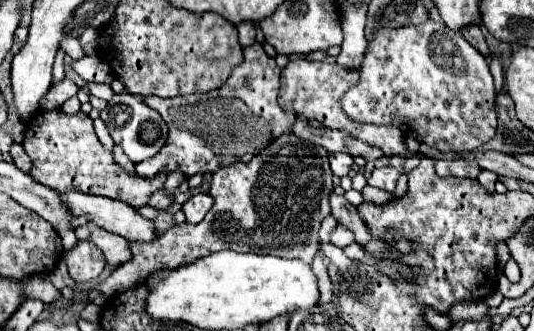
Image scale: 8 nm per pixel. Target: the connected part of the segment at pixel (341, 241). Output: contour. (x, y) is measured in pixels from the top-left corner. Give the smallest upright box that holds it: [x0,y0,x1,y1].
[330,225,354,247]

